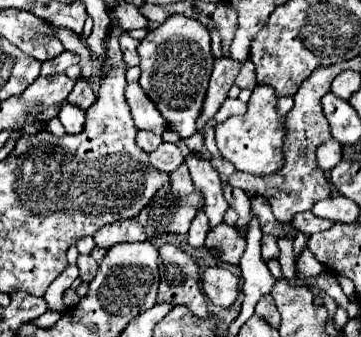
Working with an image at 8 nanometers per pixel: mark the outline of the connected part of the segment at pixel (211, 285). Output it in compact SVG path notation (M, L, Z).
M211 265L203 273L203 291L213 305L229 307L237 299L239 277L223 265Z

